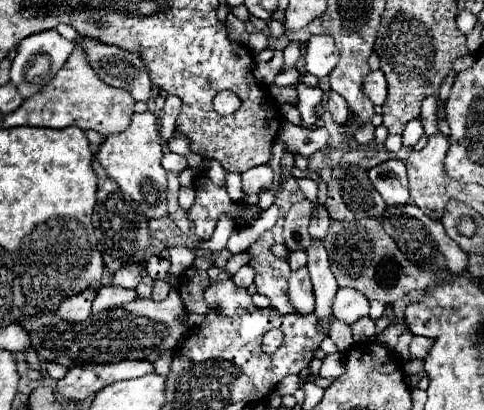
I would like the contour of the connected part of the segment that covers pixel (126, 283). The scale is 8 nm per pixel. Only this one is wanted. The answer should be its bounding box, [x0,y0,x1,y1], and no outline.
[113,262,147,288]

